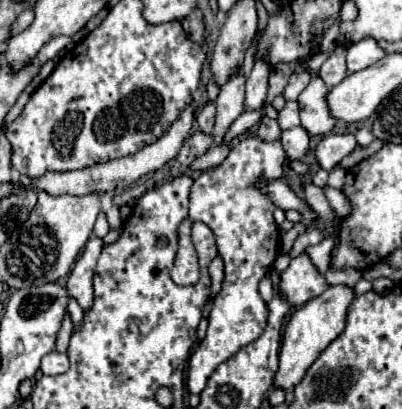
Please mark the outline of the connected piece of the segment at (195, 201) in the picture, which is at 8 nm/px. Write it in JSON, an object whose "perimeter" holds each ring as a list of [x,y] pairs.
{"perimeter":[[[247,137],[231,149],[227,159],[219,167],[207,169],[195,179],[189,215],[178,227],[179,243],[171,277],[177,285],[193,285],[199,281],[198,256],[191,241],[191,228],[193,223],[201,221],[213,231],[217,239],[217,249],[225,263],[225,279],[223,289],[215,297],[213,309],[209,313],[207,335],[189,359],[189,393],[201,393],[215,367],[233,357],[241,347],[255,341],[265,329],[267,305],[261,299],[257,285],[279,255],[279,233],[273,219],[273,201],[263,195],[253,183],[259,177],[263,177],[265,181],[281,179],[285,163],[287,155],[279,141],[267,143],[259,137]]]}

